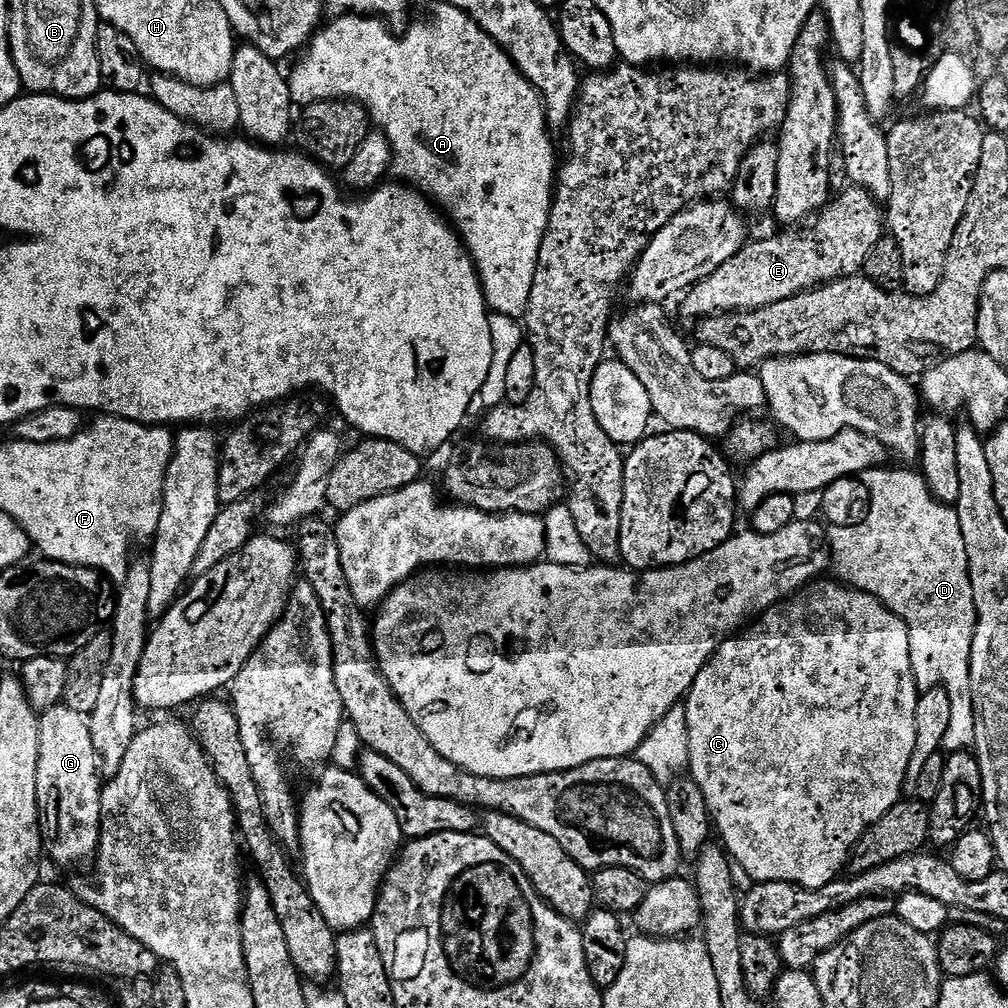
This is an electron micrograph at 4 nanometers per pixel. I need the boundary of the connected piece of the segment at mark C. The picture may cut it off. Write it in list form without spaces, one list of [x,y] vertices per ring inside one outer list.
[[[813,582],[773,608],[767,608],[743,630],[723,640],[720,649],[702,666],[686,697],[684,709],[688,723],[688,768],[698,782],[712,813],[712,822],[729,857],[752,882],[790,882],[803,888],[821,888],[845,871],[852,848],[860,836],[886,810],[900,803],[908,778],[910,758],[914,758],[914,714],[921,689],[916,686],[910,666],[910,634],[906,622],[882,601],[857,592],[843,583]]]

